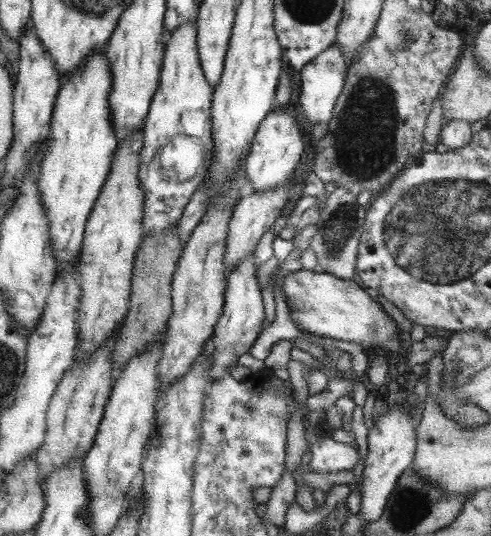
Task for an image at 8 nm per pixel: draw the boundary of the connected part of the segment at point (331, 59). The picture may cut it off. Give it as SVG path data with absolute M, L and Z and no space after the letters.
M332 43L322 53L318 53L312 61L308 61L304 67L301 67L299 71L301 81L300 109L311 126L316 125L316 123L327 124L330 121L336 99L343 88L348 66L349 64L344 59L344 55L340 53L340 49L337 48L335 43Z

